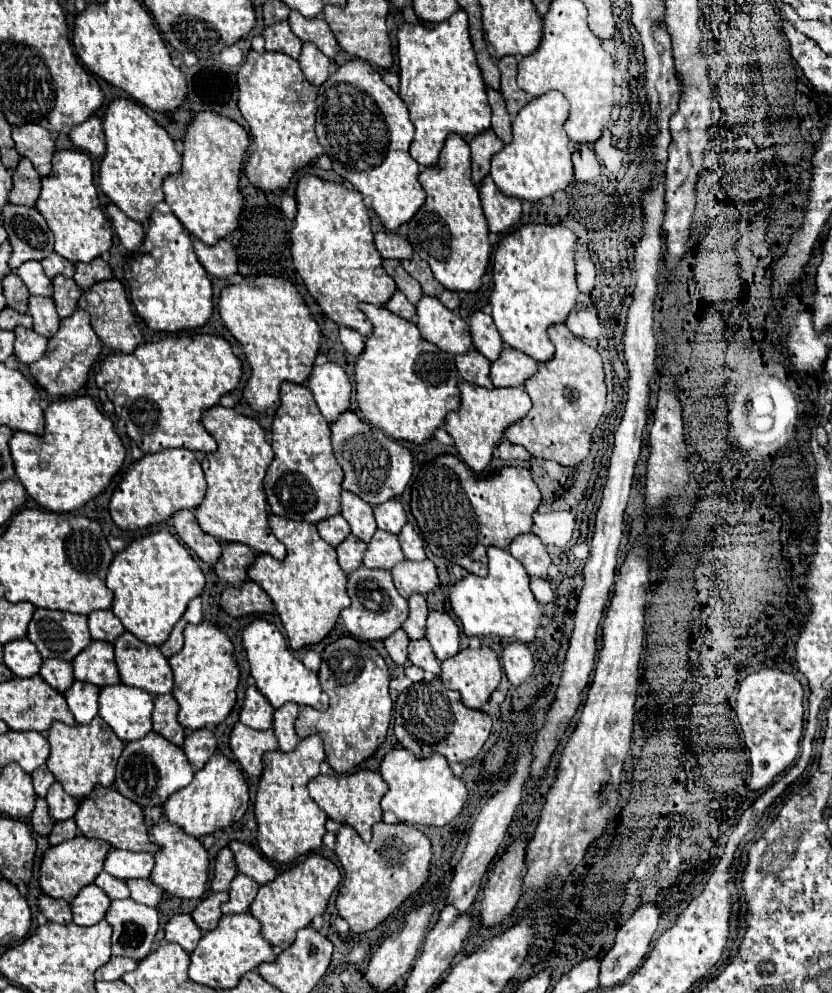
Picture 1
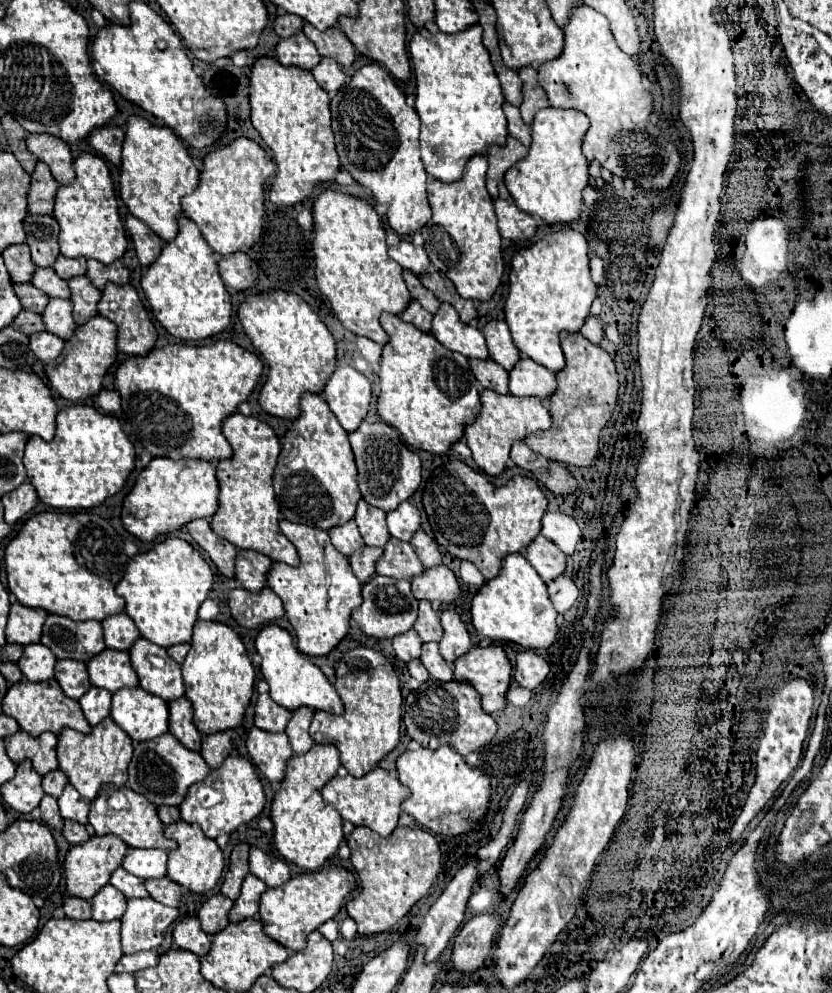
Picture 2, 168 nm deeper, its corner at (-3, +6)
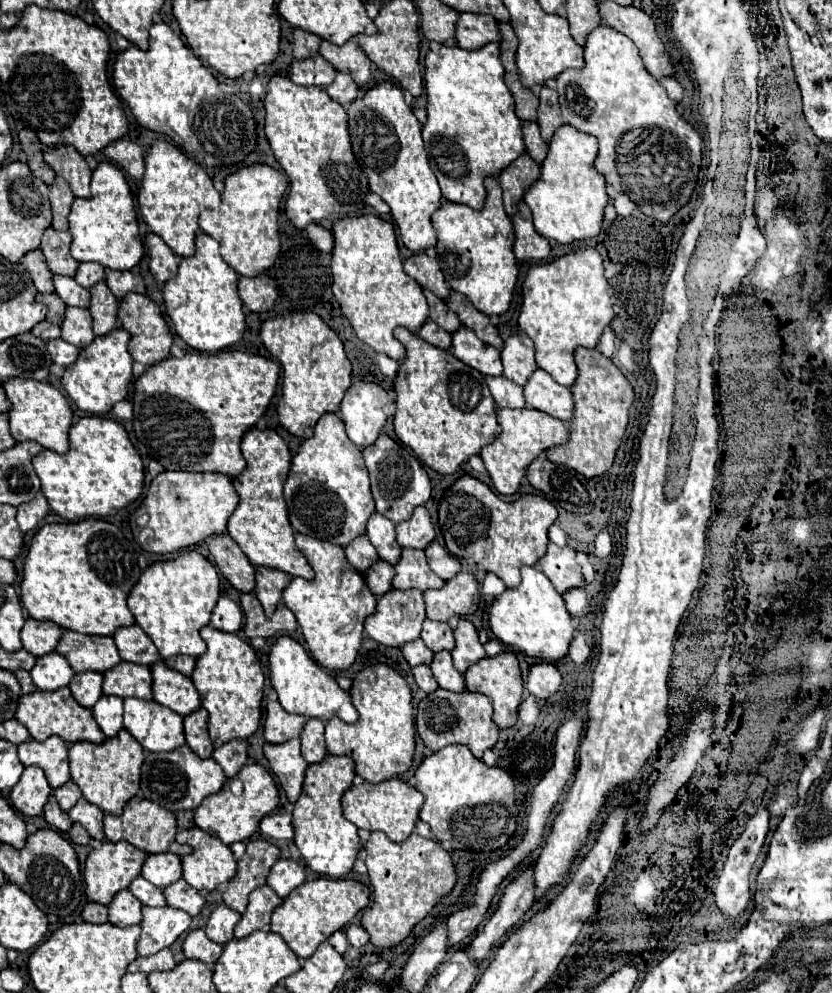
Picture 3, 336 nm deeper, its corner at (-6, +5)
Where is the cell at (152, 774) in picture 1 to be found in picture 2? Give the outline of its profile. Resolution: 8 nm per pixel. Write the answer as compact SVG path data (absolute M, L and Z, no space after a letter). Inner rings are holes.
M163 733L151 741L141 741L135 745L133 759L129 763L129 779L125 785L137 793L143 793L155 805L179 805L189 785L201 781L209 771L211 769L197 751L183 747L171 733Z

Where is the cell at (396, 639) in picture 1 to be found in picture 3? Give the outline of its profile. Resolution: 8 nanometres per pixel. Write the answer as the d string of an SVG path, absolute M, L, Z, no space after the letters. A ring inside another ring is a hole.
M418 638L414 642L408 642L406 646L402 646L402 654L408 660L410 666L420 666L420 664L430 664L434 658L434 652L430 648L426 648L426 644Z

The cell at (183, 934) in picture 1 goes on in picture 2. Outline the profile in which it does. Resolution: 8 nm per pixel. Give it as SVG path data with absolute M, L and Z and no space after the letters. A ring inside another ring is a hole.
M187 917L175 925L173 943L181 949L193 951L195 955L203 957L211 947L211 937L201 929L197 917Z

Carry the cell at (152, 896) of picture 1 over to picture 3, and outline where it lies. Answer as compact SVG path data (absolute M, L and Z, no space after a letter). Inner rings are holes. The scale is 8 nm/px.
M178 880L178 882L170 884L168 888L164 888L164 896L166 896L168 906L180 908L180 910L188 912L190 916L200 914L202 906L204 906L204 898L200 896L200 892L194 890L190 884L186 884L186 880Z

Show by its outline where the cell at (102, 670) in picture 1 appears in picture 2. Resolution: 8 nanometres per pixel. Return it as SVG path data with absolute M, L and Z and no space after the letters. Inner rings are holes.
M103 649L103 653L97 653L91 661L87 661L87 671L93 685L111 693L121 687L137 687L139 683L127 651Z

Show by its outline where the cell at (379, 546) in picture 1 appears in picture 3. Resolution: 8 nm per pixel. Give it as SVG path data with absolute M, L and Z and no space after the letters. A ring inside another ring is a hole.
M404 550L402 552L402 562L394 566L396 576L392 586L396 590L410 590L416 588L420 592L426 592L430 588L442 588L444 580L438 578L426 562L424 550Z

